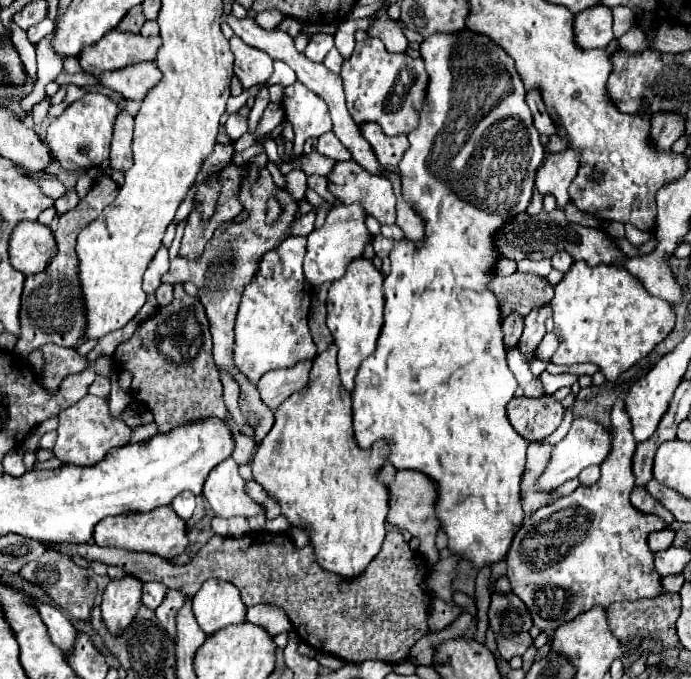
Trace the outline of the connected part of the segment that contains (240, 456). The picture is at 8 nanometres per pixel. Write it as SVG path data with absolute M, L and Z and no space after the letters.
M244 435L234 437L234 441L236 441L236 449L232 453L234 461L238 465L250 465L252 463L252 455L254 455L254 447L256 447L254 441L250 437L244 437Z

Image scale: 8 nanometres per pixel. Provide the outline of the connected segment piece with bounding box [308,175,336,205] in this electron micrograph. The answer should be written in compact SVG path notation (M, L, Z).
M310 175L308 177L308 187L310 189L314 189L326 203L330 203L330 205L334 205L336 203L336 197L332 197L330 193L328 193L328 187L326 187L326 177L318 177L318 175Z

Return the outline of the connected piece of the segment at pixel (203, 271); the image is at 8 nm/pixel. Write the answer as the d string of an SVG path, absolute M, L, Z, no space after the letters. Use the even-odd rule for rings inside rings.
M246 163L244 169L246 169L246 177L242 179L236 197L238 197L242 209L248 213L248 217L244 221L230 219L230 221L224 221L222 225L218 225L218 229L214 231L212 239L206 243L204 253L200 255L200 259L192 261L192 259L186 259L182 255L172 259L170 271L162 275L162 283L178 285L178 283L190 281L190 283L194 283L198 287L196 299L202 303L202 307L206 311L206 317L208 317L208 323L210 323L212 341L214 341L214 349L212 349L214 363L216 363L216 367L220 371L228 373L238 383L238 387L240 387L240 399L238 399L240 411L242 411L246 423L254 431L252 439L256 443L260 443L266 437L266 433L272 429L272 425L274 425L274 413L266 409L266 405L258 397L256 385L250 383L248 377L244 377L244 373L240 373L236 363L234 363L234 353L232 353L232 347L234 347L234 321L236 321L236 313L238 313L242 291L252 281L252 277L256 275L264 253L274 249L274 247L278 247L288 237L306 237L308 233L312 233L312 229L314 229L314 211L298 217L298 201L286 189L280 189L280 187L274 185L272 175L270 175L270 171L266 167L262 167L258 171L258 179L254 183L248 181L250 163ZM270 197L276 199L280 203L280 207L282 207L282 213L272 223L268 223L268 219L266 219L266 215L268 215L268 199Z

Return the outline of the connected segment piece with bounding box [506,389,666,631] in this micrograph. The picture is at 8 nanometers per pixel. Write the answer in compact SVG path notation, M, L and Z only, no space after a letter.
M628 389L620 393L610 413L610 431L612 443L610 453L600 465L600 479L594 485L580 485L568 497L554 501L548 507L540 507L528 521L522 523L518 533L512 539L508 551L508 579L512 593L518 595L528 607L534 625L542 631L554 631L564 621L572 621L580 613L586 613L592 607L608 607L616 601L636 601L642 597L656 597L662 593L660 575L652 569L652 551L648 549L648 535L660 531L666 523L654 515L640 513L630 505L630 491L634 487L632 458L636 449L636 439L632 435L632 423L624 409L624 399Z

